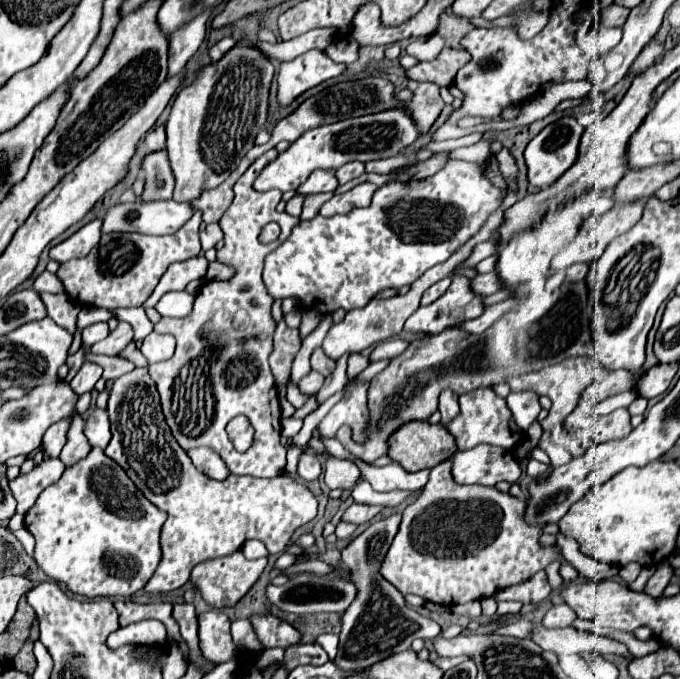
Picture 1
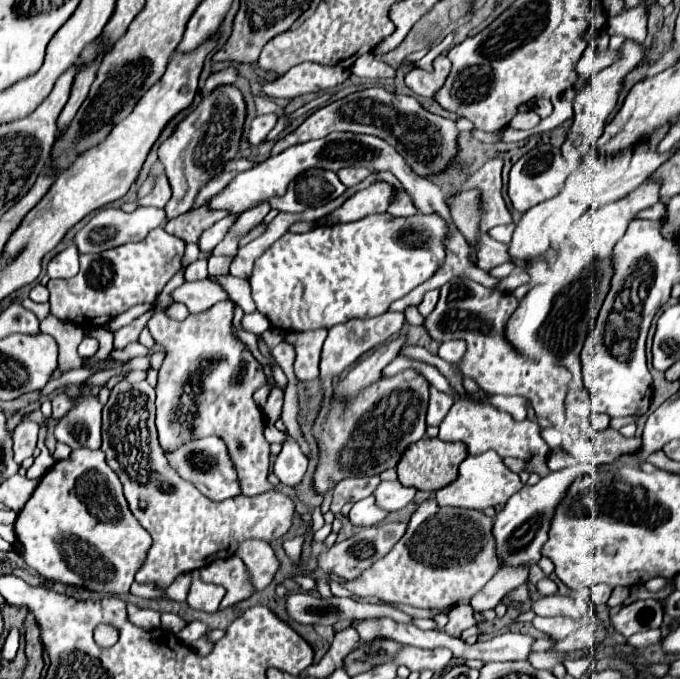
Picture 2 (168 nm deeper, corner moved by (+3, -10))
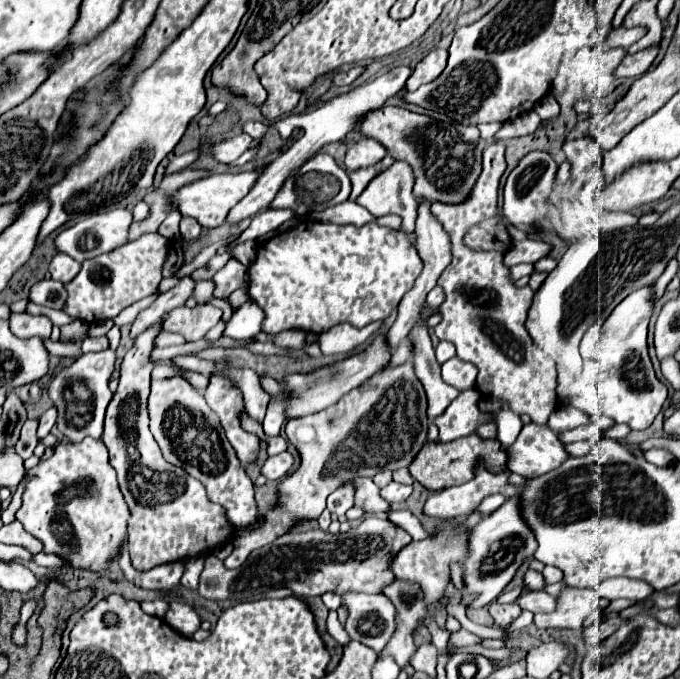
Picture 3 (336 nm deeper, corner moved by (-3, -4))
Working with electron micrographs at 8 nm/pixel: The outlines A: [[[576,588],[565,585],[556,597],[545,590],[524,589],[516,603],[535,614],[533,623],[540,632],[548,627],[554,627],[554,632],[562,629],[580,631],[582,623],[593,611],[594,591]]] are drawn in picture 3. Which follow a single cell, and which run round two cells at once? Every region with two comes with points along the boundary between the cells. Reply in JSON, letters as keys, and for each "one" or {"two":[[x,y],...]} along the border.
{"A":{"two":[[555,597],[556,604],[554,608],[550,611],[538,611],[535,614]]}}

